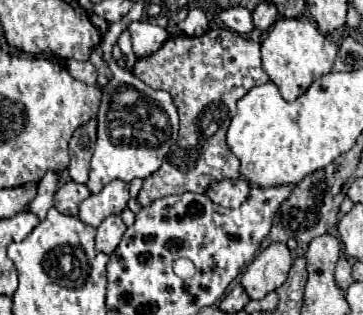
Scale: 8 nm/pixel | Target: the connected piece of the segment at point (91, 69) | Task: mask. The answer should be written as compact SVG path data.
M69 59L67 61L67 69L69 69L69 73L75 79L79 79L79 81L83 81L87 85L95 85L97 69L95 69L95 65L91 61L75 61L75 59Z

